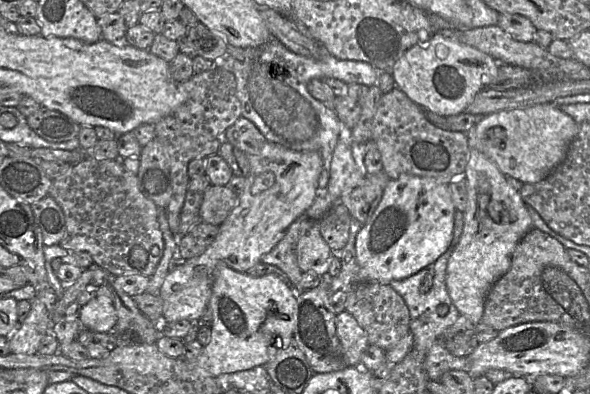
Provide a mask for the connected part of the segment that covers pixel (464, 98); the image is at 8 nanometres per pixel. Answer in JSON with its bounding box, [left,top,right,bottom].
[391,32,499,115]

